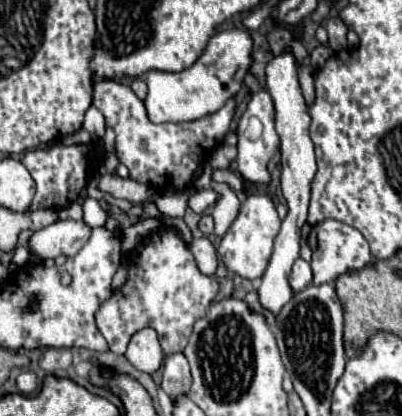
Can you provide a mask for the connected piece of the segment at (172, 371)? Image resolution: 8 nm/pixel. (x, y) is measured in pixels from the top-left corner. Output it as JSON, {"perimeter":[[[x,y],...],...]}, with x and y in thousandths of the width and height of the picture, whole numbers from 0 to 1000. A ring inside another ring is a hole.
{"perimeter":[[[428,849],[408,863],[408,906],[403,906],[403,935],[428,954],[448,954],[453,945],[463,945],[478,925],[478,906],[473,906],[473,887],[468,887],[468,868],[453,849]]]}

